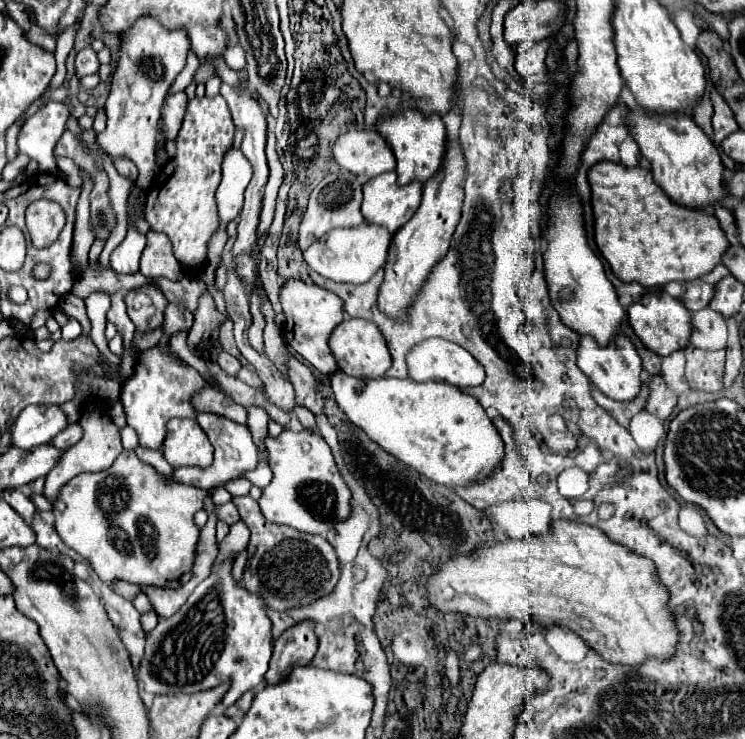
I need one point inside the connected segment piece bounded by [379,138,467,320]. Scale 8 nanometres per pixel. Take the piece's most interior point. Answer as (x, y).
(425, 238)

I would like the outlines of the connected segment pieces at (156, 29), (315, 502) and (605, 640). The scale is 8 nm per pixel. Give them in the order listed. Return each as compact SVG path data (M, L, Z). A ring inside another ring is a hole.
M137 18L137 22L121 34L111 92L105 102L107 128L97 136L97 142L111 154L111 158L131 158L139 168L137 184L143 188L149 188L159 172L155 164L157 120L169 86L185 68L189 46L191 42L187 42L187 34L183 34L183 30L163 30L155 18Z
M283 430L277 438L265 438L269 450L269 466L273 480L263 488L259 506L263 516L275 524L287 524L301 532L327 534L351 514L351 490L343 482L343 476L335 464L331 448L319 434L307 430L291 432Z
M557 520L551 524L553 536L525 536L523 540L507 540L485 546L473 556L457 556L443 564L429 582L429 600L445 612L465 612L479 618L519 618L527 626L563 624L577 632L593 650L613 664L635 666L647 656L669 658L677 644L677 628L667 606L667 590L655 580L651 560L629 552L611 542L599 528Z

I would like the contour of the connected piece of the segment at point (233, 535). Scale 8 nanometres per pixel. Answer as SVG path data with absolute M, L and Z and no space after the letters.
M235 522L231 526L231 532L227 534L227 538L219 544L219 556L217 556L217 562L233 562L241 550L245 550L249 542L249 530L243 522Z

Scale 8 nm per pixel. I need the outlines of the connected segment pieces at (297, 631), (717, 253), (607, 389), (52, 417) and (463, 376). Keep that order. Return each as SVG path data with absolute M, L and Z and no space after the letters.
M301 622L291 630L285 630L273 646L273 660L281 672L305 666L317 652L317 636L313 632L311 622Z
M599 162L599 166L591 166L587 172L587 180L591 186L591 206L593 206L593 238L603 254L603 258L611 264L613 274L621 282L639 282L645 288L663 286L667 282L689 282L699 278L701 274L711 272L719 262L723 252L729 248L729 242L719 228L719 220L705 210L689 210L679 204L673 204L665 198L663 190L655 184L651 170L641 166L629 168L617 162Z
M619 336L611 342L609 348L599 348L593 338L581 338L581 346L577 350L577 364L583 374L603 392L607 398L617 402L633 402L641 392L641 358L627 336Z
M27 406L11 426L11 446L31 450L67 428L59 406Z
M429 338L423 340L419 346L415 346L407 354L407 368L409 368L409 378L415 382L435 380L435 382L447 382L457 388L465 388L465 386L479 386L485 380L483 366L465 348L443 338Z

